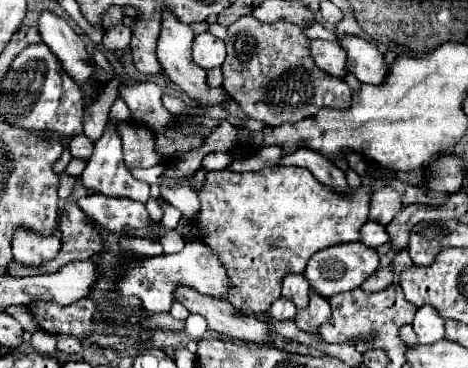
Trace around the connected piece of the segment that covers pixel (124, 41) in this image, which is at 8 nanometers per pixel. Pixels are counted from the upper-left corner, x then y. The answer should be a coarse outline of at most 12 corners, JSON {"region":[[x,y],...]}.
{"region":[[114,25],[104,31],[102,45],[122,51],[130,45],[132,29]]}

